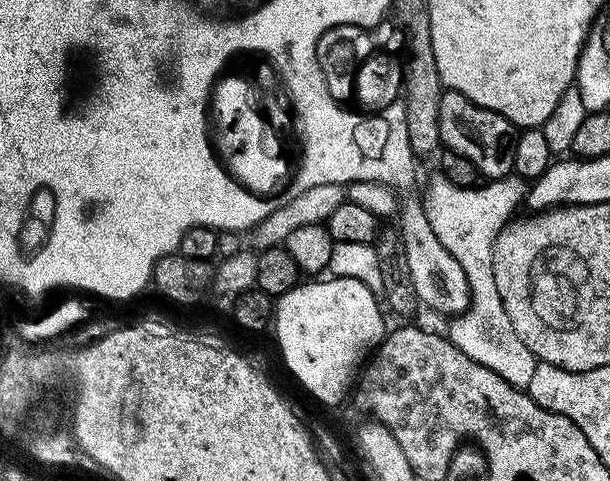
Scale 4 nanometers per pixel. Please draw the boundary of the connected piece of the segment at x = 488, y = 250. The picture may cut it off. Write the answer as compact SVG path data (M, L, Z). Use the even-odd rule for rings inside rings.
M440 173L434 175L425 191L423 210L441 245L461 265L469 281L471 297L467 310L448 322L449 330L446 330L445 335L469 359L491 369L515 388L528 390L538 359L513 329L504 302L501 301L497 281L494 280L492 265L493 245L516 214L515 209L522 206L529 188L528 180L512 173L504 180L461 187Z

